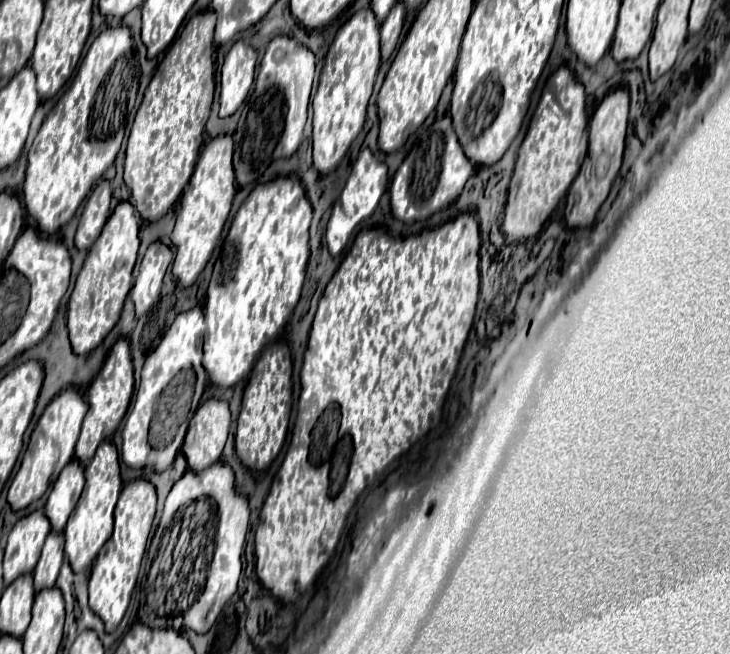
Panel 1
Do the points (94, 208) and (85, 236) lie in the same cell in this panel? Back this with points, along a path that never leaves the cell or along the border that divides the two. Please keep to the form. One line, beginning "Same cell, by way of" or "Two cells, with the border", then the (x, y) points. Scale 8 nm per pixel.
Same cell, by way of (88, 216), (80, 235)

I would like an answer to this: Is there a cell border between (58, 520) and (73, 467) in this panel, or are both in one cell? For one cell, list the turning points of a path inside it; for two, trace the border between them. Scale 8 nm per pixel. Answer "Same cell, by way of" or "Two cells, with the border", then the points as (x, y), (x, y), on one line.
Same cell, by way of (60, 519), (65, 480)

